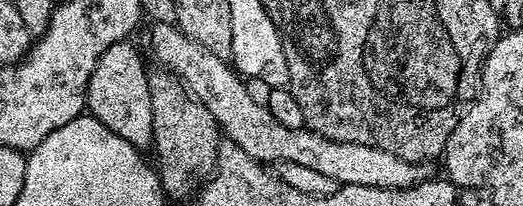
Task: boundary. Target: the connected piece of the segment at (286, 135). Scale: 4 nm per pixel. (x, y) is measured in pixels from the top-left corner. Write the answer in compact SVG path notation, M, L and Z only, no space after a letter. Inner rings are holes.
M151 22L150 39L154 42L154 55L161 66L170 71L177 79L182 80L187 91L212 113L212 117L220 128L221 134L229 142L235 143L248 157L257 159L263 165L274 165L293 161L296 165L305 165L319 173L332 177L339 185L372 185L393 189L393 187L411 187L422 183L435 174L433 162L413 163L396 157L396 153L388 153L384 149L376 149L372 145L352 145L342 141L332 141L328 137L320 137L316 132L301 127L287 129L272 117L272 113L264 105L256 105L252 97L248 97L243 76L223 56L214 55L204 49L196 41L188 38L172 23Z

